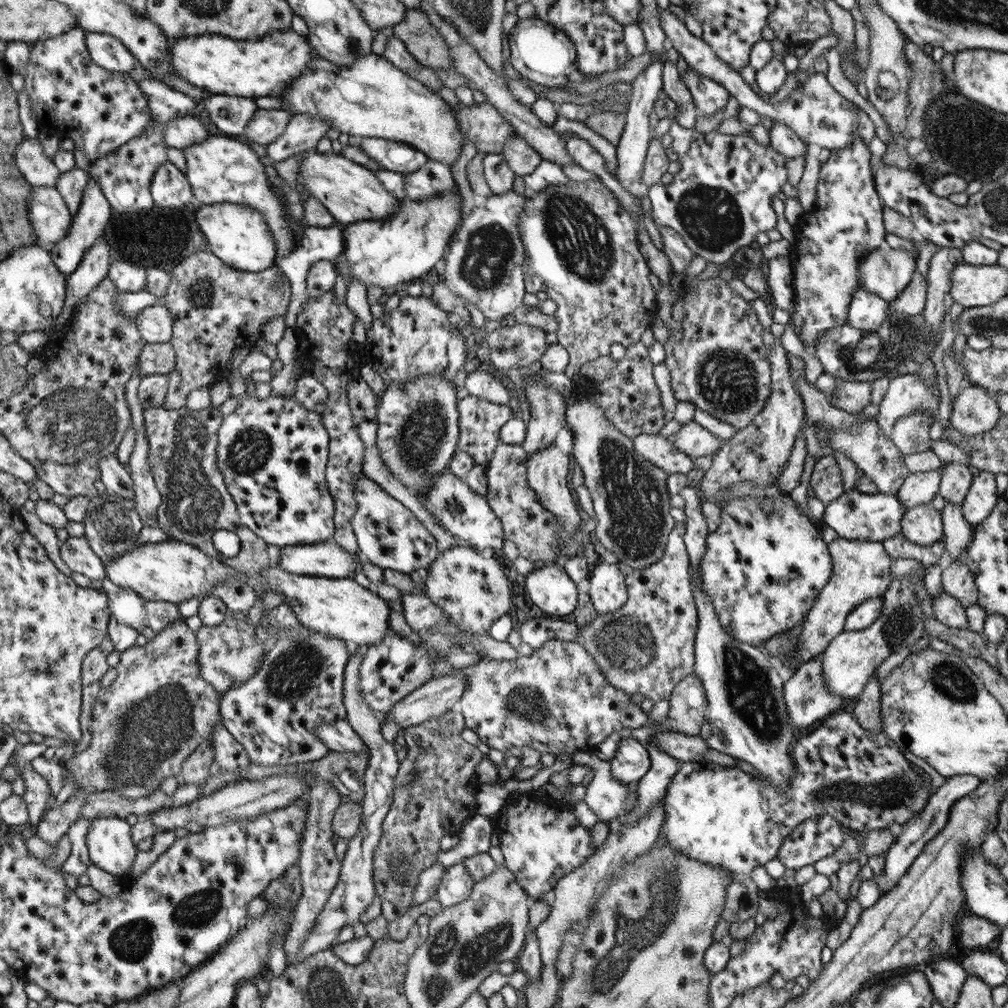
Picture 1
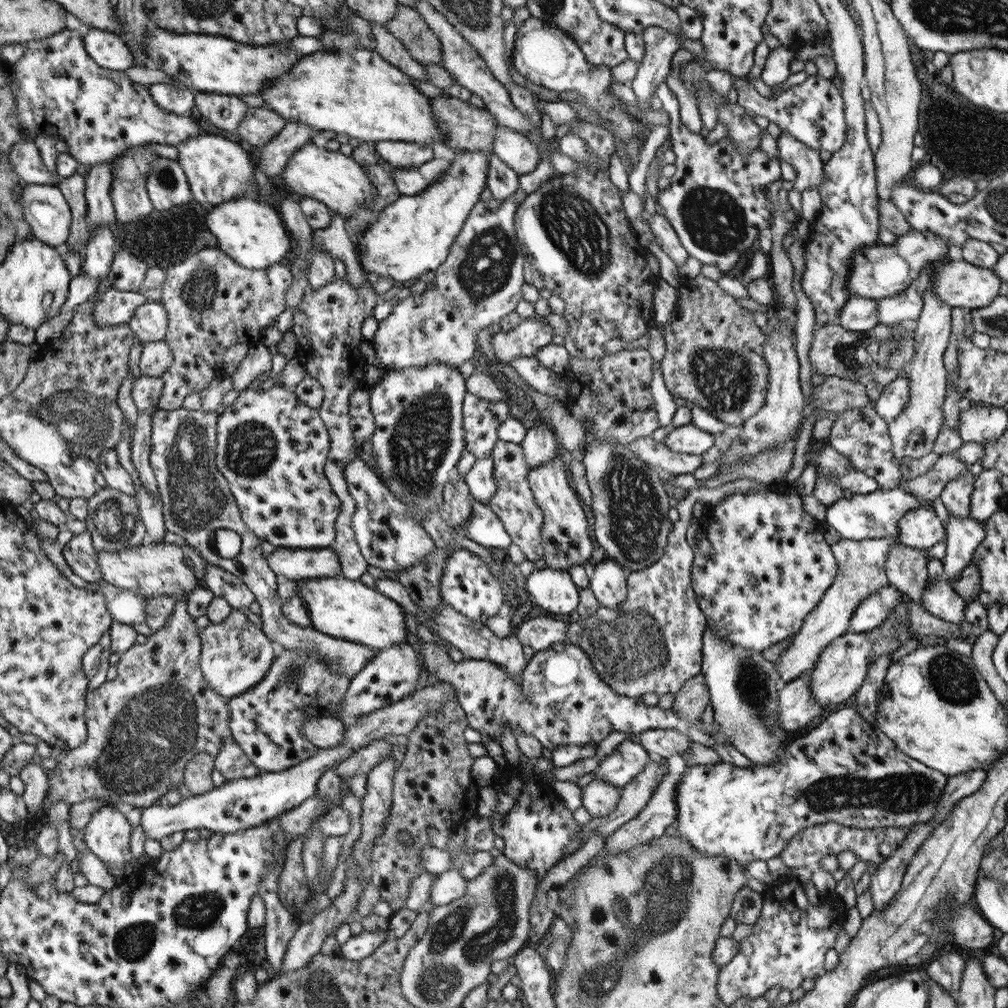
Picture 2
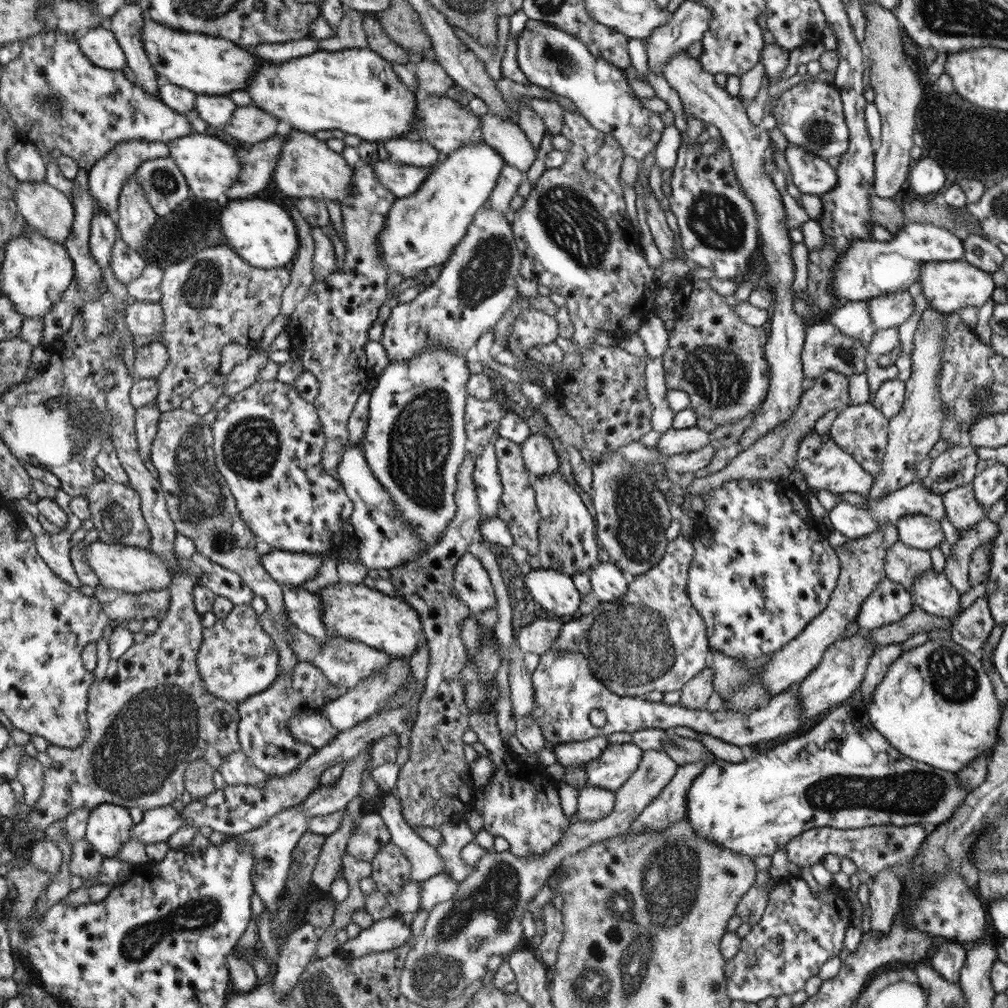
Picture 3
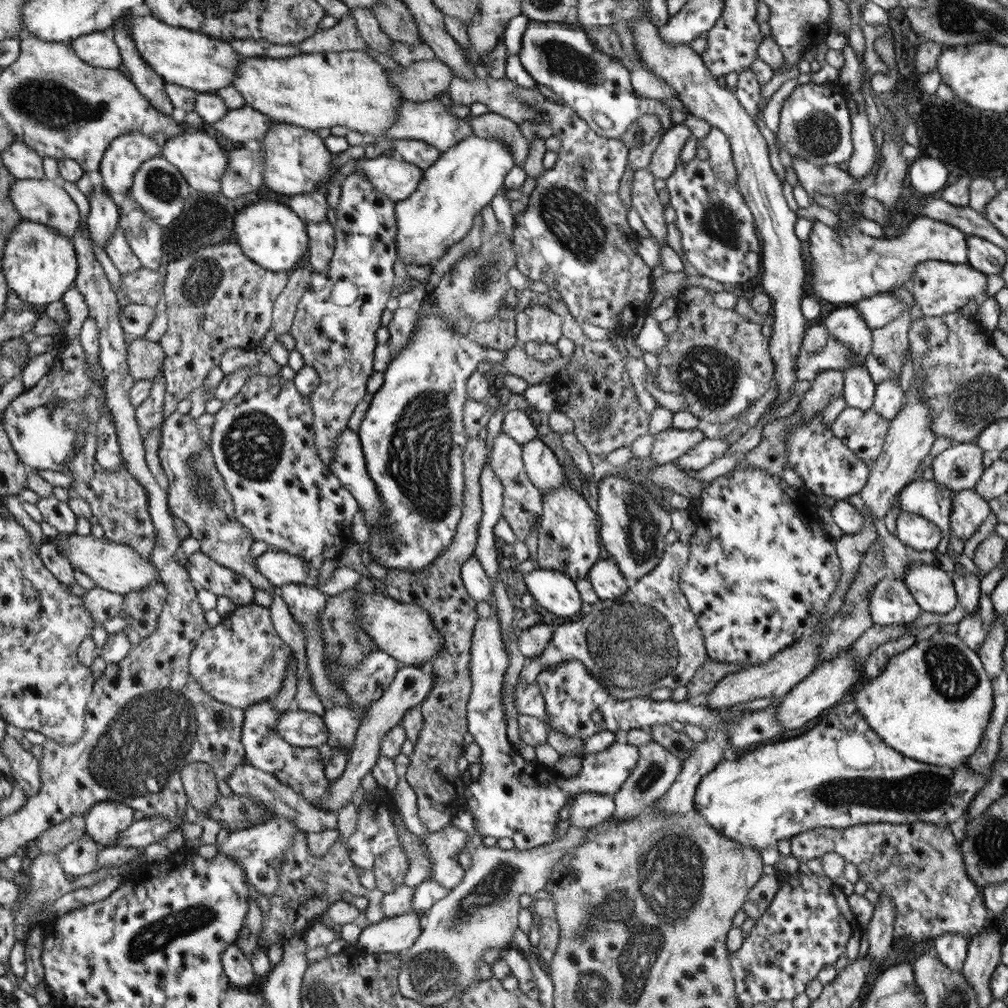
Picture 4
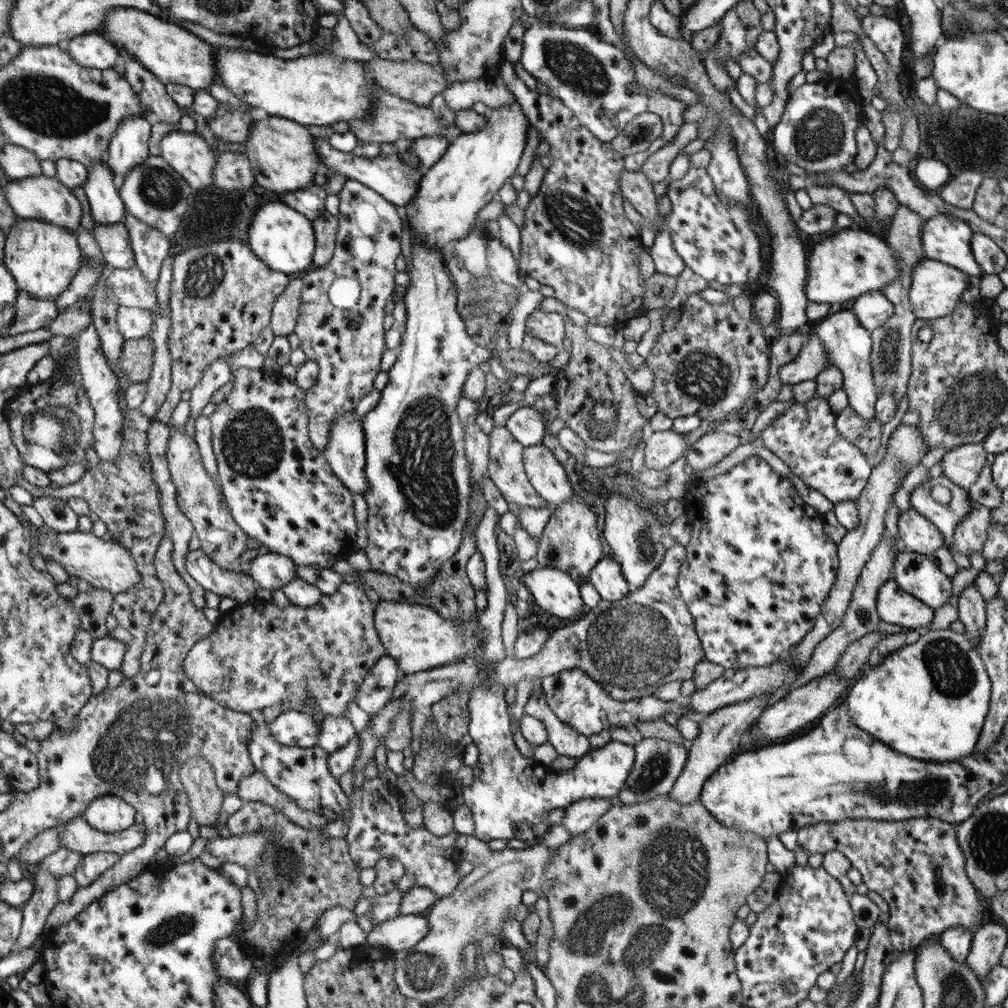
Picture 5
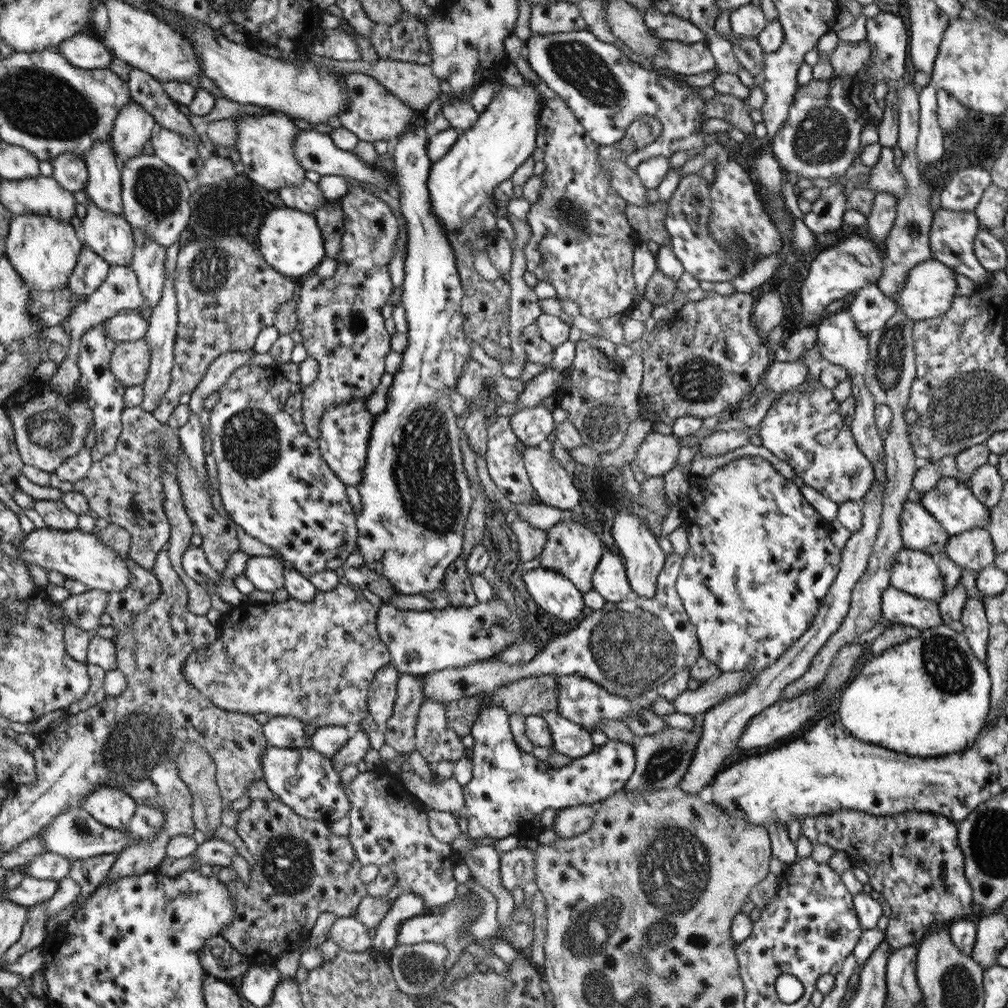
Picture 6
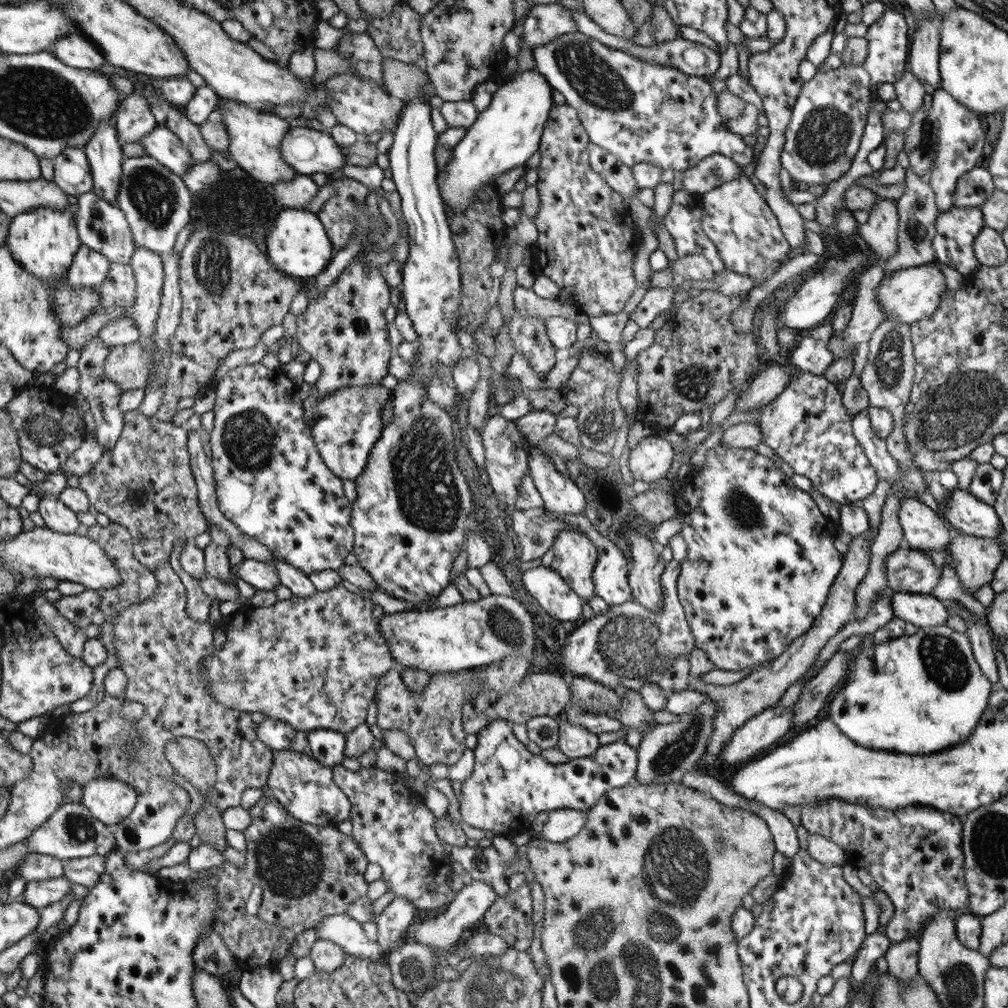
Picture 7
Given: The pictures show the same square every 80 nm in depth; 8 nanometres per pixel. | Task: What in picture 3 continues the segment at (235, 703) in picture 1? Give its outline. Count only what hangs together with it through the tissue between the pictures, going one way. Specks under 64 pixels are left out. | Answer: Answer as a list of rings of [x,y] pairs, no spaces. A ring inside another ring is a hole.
[[[298,661],[292,674],[280,670],[278,680],[274,680],[270,688],[266,688],[264,692],[252,698],[246,698],[244,702],[235,704],[241,714],[239,724],[241,752],[244,752],[252,765],[270,776],[290,776],[317,753],[314,747],[294,739],[294,736],[289,733],[288,726],[290,719],[301,713],[322,713],[328,704],[324,700],[324,689],[330,684],[320,668],[313,666],[313,663]]]

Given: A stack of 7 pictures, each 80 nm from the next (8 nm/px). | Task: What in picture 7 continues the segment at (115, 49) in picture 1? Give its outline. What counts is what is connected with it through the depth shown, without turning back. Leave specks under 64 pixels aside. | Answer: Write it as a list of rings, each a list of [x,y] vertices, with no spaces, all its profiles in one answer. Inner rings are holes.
[[[77,32],[56,41],[50,48],[52,54],[66,66],[84,70],[100,68],[107,60],[105,54],[89,38]]]

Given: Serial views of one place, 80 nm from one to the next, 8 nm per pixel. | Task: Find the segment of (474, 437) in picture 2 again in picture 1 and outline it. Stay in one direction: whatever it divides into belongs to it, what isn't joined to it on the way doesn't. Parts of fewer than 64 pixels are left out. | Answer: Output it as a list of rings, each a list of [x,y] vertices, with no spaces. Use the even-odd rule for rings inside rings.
[[[467,395],[459,402],[460,452],[467,452],[475,463],[485,464],[499,445],[500,429],[513,415],[510,405],[494,404]]]

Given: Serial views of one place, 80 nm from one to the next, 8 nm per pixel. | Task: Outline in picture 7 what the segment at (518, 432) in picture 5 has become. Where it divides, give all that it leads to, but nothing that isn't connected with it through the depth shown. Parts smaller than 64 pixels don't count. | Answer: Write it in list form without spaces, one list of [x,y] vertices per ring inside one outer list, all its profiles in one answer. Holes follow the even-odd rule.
[[[532,409],[526,415],[516,419],[515,422],[521,434],[524,434],[530,442],[537,444],[555,432],[557,417],[546,409]]]

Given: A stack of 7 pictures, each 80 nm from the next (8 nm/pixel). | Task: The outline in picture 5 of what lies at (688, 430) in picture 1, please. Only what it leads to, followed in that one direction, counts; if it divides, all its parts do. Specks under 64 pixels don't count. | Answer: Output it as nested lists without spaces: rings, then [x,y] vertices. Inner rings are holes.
[[[673,428],[648,432],[645,441],[644,466],[648,470],[666,470],[686,452],[686,435],[677,433]]]

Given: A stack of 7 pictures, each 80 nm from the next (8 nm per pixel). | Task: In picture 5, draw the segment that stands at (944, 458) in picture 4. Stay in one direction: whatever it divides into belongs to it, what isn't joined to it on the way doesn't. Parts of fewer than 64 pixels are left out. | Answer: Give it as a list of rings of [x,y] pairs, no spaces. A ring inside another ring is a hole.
[[[981,442],[954,447],[939,462],[944,468],[943,476],[969,490],[987,465],[987,454]]]

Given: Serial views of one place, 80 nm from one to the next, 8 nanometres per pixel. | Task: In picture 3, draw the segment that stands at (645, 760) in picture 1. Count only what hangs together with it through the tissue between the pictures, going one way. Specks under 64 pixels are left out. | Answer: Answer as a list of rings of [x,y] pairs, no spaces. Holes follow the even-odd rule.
[[[633,742],[610,745],[600,756],[588,762],[586,785],[615,791],[633,776],[644,752]]]

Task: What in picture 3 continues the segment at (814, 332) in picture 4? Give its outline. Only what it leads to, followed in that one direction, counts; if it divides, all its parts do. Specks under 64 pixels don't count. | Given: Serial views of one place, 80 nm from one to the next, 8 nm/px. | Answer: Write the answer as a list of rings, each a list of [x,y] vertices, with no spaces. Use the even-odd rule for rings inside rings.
[[[830,323],[815,324],[806,328],[805,342],[801,352],[803,375],[806,379],[815,379],[825,372],[834,371],[844,376],[852,376],[864,372],[866,351],[855,341],[844,336],[836,326]]]

